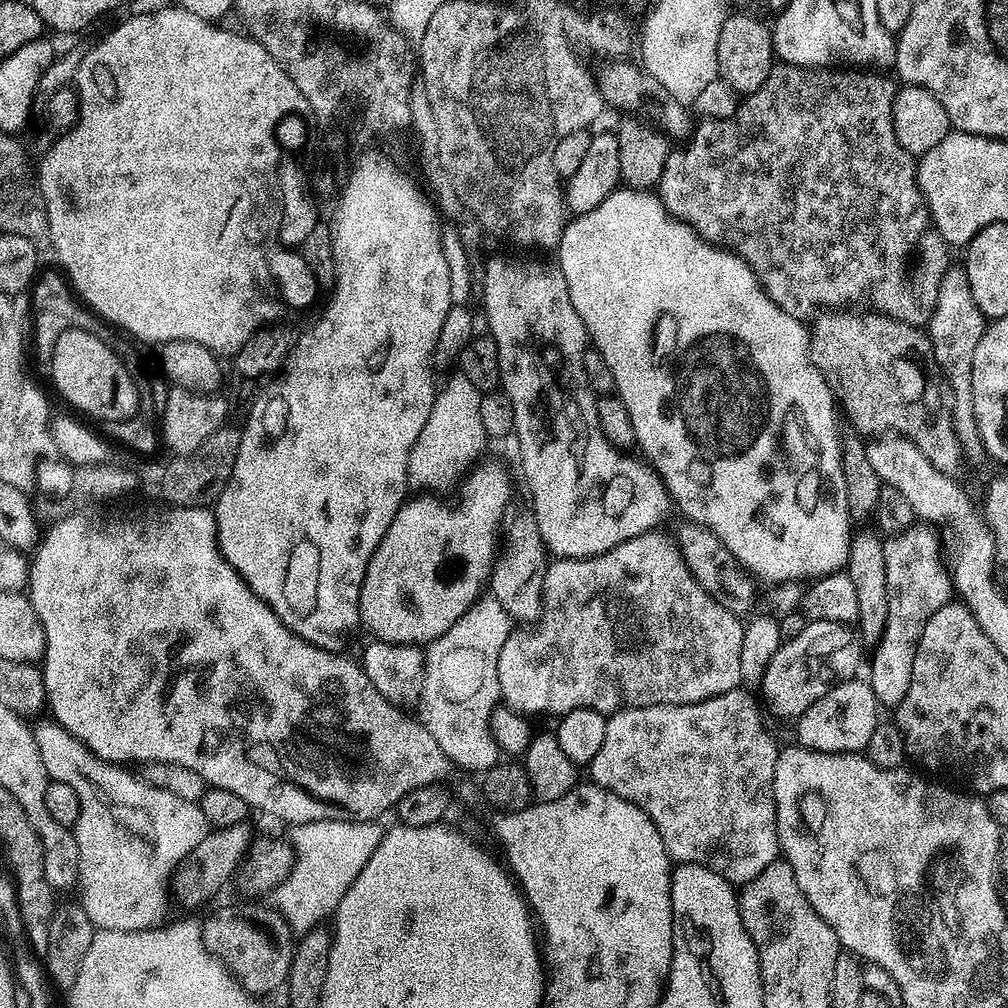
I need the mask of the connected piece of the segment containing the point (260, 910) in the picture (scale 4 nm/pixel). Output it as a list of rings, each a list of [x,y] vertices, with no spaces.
[[[236,904],[233,908],[220,908],[202,924],[204,945],[235,976],[242,987],[261,998],[267,992],[276,992],[285,987],[290,974],[294,933],[292,927],[284,921],[282,913],[275,907],[263,908],[260,904]]]

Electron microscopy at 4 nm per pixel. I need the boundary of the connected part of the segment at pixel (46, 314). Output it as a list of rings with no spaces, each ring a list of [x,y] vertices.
[[[43,271],[33,283],[30,292],[30,297],[32,296],[32,314],[34,316],[36,358],[44,376],[50,376],[52,374],[55,343],[70,328],[86,329],[88,333],[99,336],[100,339],[115,351],[120,348],[120,334],[113,327],[110,327],[101,317],[92,312],[91,309],[88,309],[75,296],[69,281],[59,271],[56,272],[44,273]]]

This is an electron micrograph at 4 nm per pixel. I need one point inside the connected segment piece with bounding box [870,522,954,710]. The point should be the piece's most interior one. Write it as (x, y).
(918, 582)

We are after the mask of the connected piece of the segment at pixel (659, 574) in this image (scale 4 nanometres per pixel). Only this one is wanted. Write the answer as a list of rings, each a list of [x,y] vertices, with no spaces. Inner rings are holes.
[[[653,530],[638,534],[614,546],[614,550],[606,550],[606,554],[601,556],[591,556],[585,560],[556,558],[549,563],[544,579],[544,613],[535,624],[513,630],[506,638],[506,646],[502,646],[502,654],[498,656],[500,695],[508,708],[521,714],[549,712],[553,718],[559,718],[565,712],[573,712],[579,708],[593,708],[611,714],[619,712],[621,708],[641,708],[651,704],[693,704],[741,687],[742,640],[745,629],[741,617],[726,610],[698,583],[675,539],[671,535],[663,536],[662,533],[663,531]]]

